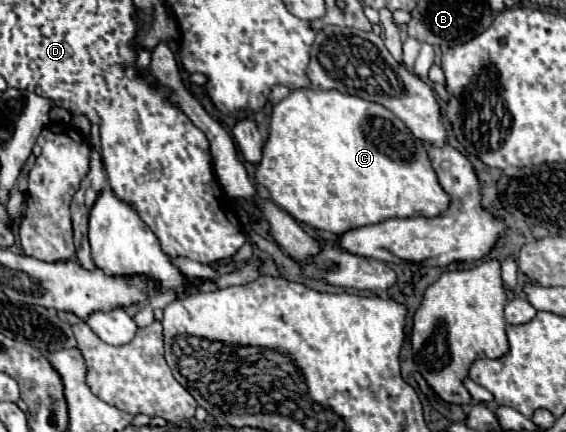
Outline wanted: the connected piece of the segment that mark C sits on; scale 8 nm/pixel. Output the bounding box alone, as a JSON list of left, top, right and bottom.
[255,87,449,235]

